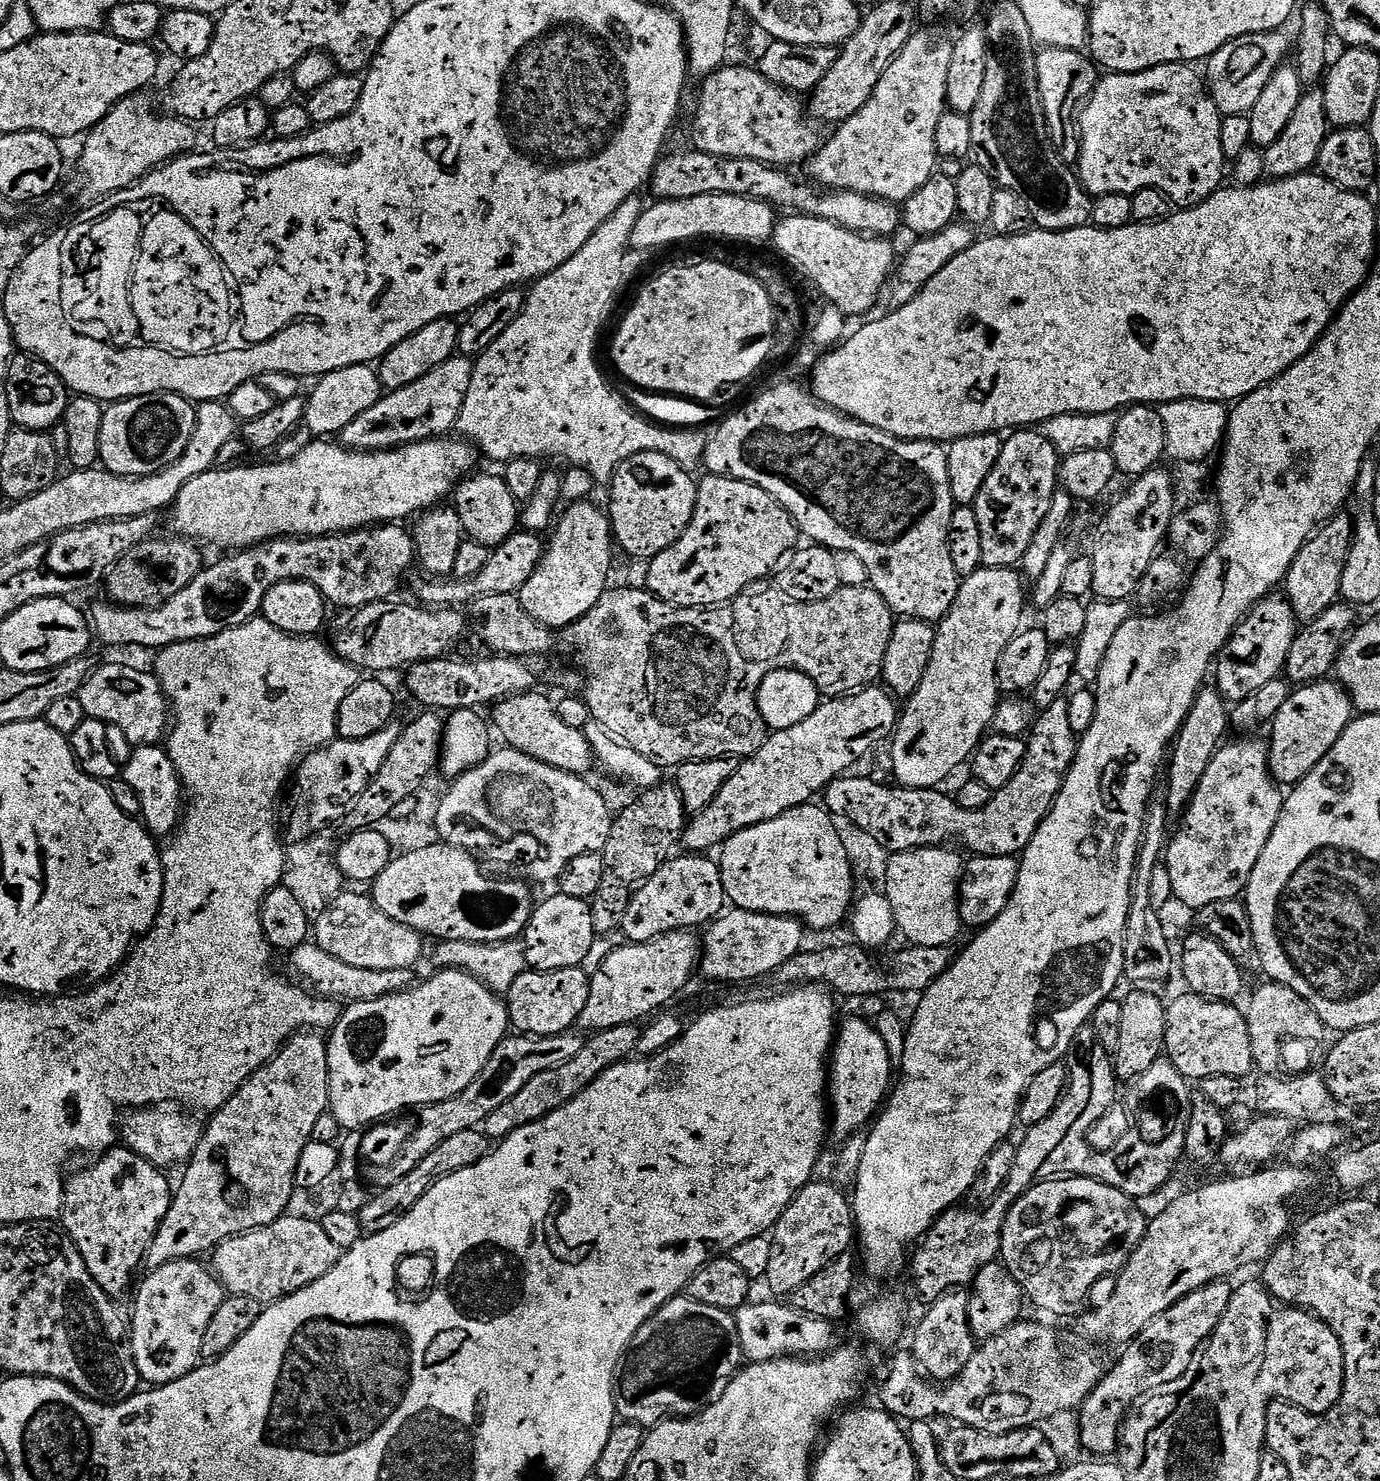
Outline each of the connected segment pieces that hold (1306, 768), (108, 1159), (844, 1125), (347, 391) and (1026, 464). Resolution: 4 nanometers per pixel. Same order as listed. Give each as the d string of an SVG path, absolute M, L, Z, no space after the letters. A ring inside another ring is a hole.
M1320 680L1295 689L1272 720L1272 740L1268 742L1270 756L1273 761L1282 760L1291 782L1310 776L1317 769L1315 767L1335 751L1355 717L1349 691L1330 681Z
M110 1154L99 1159L102 1161L77 1182L76 1192L80 1195L80 1201L76 1204L70 1228L72 1240L90 1274L98 1286L108 1284L108 1288L128 1280L128 1272L134 1272L132 1264L136 1264L136 1256L140 1256L140 1244L152 1236L152 1228L157 1228L156 1220L169 1219L168 1211L172 1208L170 1195L158 1197L158 1193L168 1184L164 1177L167 1175L161 1169L148 1160L115 1160L114 1157ZM116 1236L132 1236L132 1240L128 1240L128 1248L120 1248L120 1256L116 1256L116 1252L104 1252L104 1244L100 1244L100 1240L116 1240Z
M860 1018L841 1021L832 1051L828 1096L832 1109L830 1132L838 1143L838 1156L832 1168L831 1183L842 1190L851 1189L861 1179L867 1134L861 1132L877 1114L892 1084L892 1063L885 1039L878 1034L875 1025Z
M364 365L359 368L348 368L341 372L330 373L322 376L315 383L316 388L312 396L307 399L305 414L302 424L291 436L285 438L276 447L277 459L282 462L290 462L296 457L311 440L312 436L339 435L345 426L351 424L353 415L360 415L367 409L375 407L381 401L381 394L384 394L384 387L379 379L377 371L371 365ZM354 402L354 411L352 410Z
M1018 430L1009 435L1001 447L992 472L972 505L979 524L979 534L984 530L984 520L992 520L992 532L996 532L996 536L1012 536L1008 544L1020 544L1020 536L1028 536L1028 540L1020 544L1020 555L1023 557L1038 528L1050 514L1053 499L1060 488L1061 463L1062 456L1057 448L1042 437L1039 431ZM1000 472L1052 472L1052 476L1000 476ZM992 504L1020 504L1020 508L1000 508L1000 512L1020 512L1020 516L1000 516L1000 520L996 520L996 516L992 516L992 512L996 512Z

